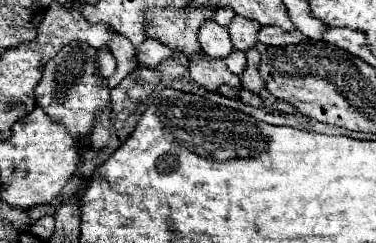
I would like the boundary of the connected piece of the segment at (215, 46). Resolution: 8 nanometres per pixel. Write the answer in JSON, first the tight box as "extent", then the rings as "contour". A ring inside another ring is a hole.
{"extent":[197,19,233,59],"contour":[[[213,19],[201,25],[197,37],[203,53],[211,59],[225,59],[233,51],[233,45],[229,41],[229,29],[217,25]]]}

